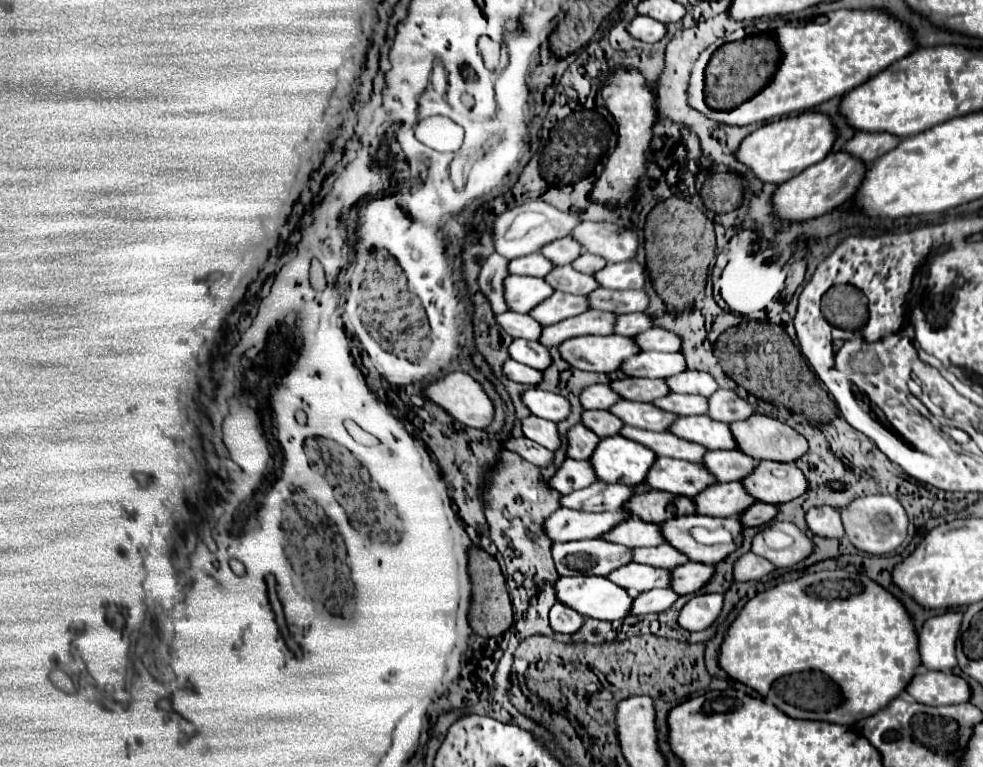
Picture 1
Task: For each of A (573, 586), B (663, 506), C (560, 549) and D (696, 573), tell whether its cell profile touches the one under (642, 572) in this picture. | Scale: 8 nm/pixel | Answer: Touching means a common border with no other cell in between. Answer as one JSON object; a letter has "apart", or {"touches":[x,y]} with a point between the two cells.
{"A":{"touches":[618,586]},"B":"apart","C":{"touches":[618,566]},"D":{"touches":[669,579]}}

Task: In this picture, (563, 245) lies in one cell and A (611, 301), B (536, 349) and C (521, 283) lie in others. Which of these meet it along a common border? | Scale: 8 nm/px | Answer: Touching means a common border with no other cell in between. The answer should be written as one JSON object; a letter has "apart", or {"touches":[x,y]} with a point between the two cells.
{"A":"apart","B":"apart","C":"apart"}

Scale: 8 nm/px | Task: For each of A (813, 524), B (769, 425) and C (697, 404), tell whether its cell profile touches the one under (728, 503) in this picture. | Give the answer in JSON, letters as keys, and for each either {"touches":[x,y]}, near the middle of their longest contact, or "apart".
{"A":"apart","B":"apart","C":"apart"}

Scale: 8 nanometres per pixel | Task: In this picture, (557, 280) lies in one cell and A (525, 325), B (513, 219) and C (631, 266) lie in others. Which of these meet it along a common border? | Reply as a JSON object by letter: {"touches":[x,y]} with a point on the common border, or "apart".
{"A":"apart","B":"apart","C":{"touches":[594,280]}}

